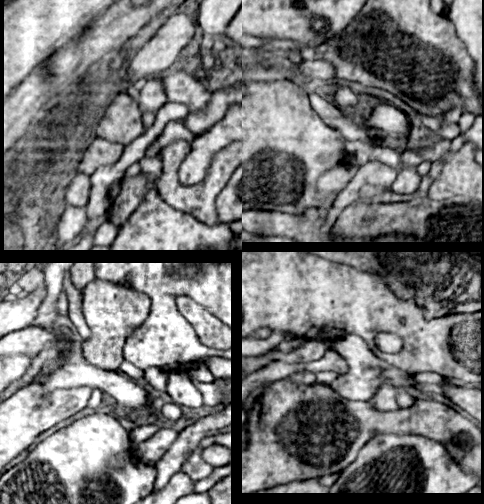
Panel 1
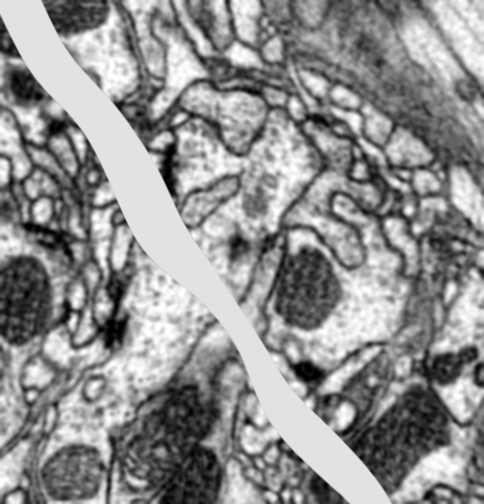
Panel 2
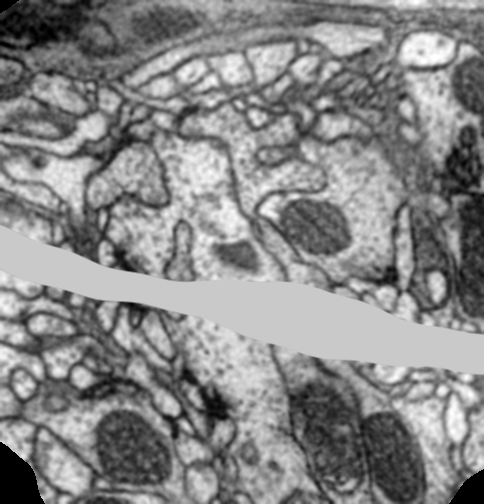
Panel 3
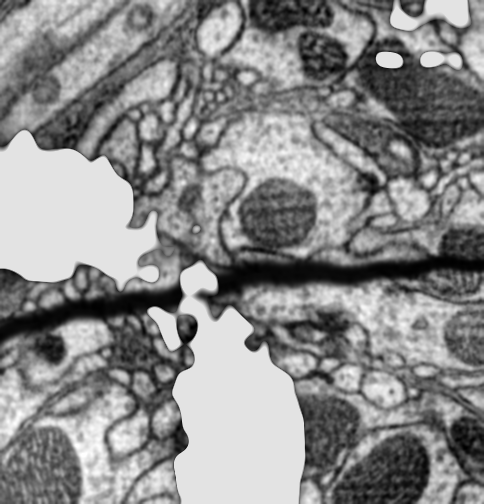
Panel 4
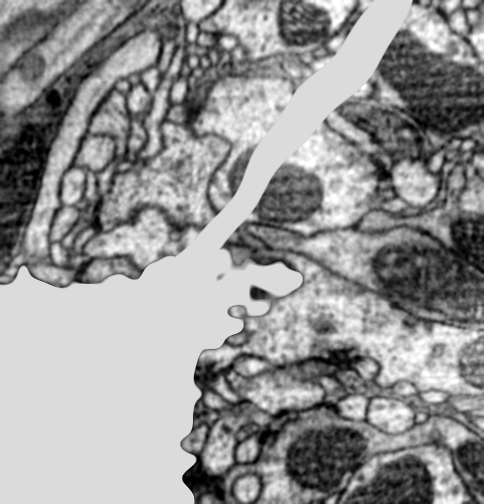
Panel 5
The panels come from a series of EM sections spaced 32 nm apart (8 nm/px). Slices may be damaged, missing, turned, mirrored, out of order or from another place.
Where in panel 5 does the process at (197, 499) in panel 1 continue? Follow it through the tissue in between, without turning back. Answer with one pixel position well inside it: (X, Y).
(211, 503)

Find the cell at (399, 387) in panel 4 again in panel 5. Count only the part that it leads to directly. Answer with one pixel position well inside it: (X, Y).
(393, 417)

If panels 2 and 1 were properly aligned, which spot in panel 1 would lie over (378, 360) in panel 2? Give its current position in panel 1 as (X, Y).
(325, 95)

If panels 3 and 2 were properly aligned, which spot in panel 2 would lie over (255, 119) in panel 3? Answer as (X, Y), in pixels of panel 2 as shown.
(358, 172)

